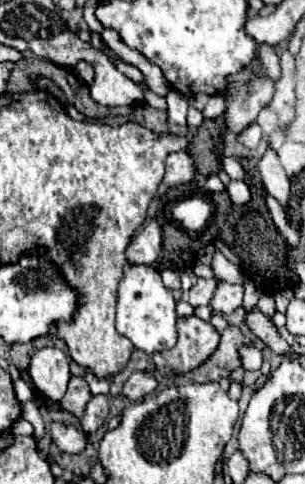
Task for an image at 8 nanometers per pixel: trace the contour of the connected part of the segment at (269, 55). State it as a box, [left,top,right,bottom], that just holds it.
[259,45,281,79]

